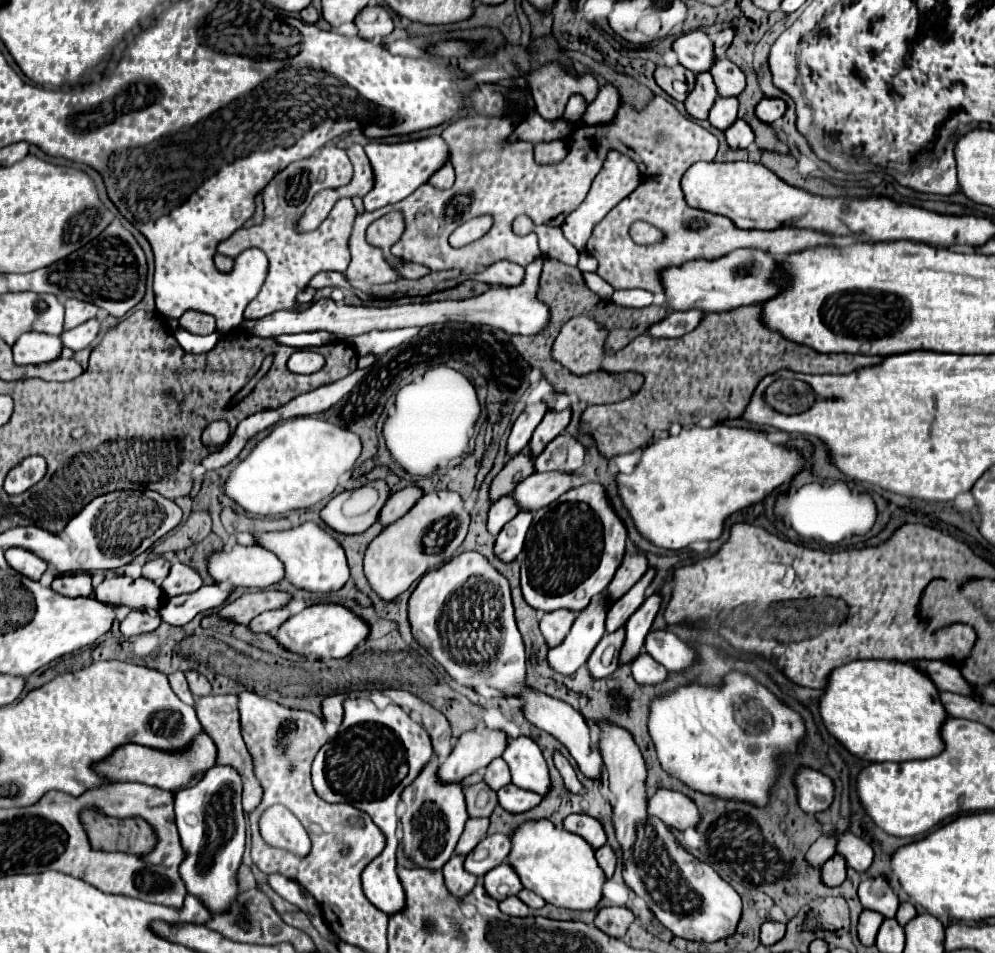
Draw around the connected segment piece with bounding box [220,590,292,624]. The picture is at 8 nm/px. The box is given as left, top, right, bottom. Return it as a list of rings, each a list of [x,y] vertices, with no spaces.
[[[258,590],[258,592],[248,592],[244,596],[240,596],[238,600],[226,604],[220,610],[220,616],[234,620],[234,622],[242,622],[242,624],[250,624],[252,618],[256,618],[258,614],[266,612],[266,610],[276,610],[286,606],[292,600],[292,596],[288,592],[282,590]]]

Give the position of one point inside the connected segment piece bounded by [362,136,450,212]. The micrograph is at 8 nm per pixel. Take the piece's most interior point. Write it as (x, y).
(400, 168)

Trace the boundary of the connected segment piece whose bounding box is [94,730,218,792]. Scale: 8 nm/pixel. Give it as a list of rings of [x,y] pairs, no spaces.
[[[202,730],[202,734],[198,734],[198,738],[190,742],[190,750],[186,750],[186,754],[166,754],[166,750],[150,750],[148,746],[138,746],[130,742],[122,748],[118,746],[118,750],[114,750],[110,758],[98,762],[94,770],[98,770],[102,778],[110,778],[112,782],[140,782],[140,784],[158,786],[162,790],[176,792],[178,788],[188,786],[202,772],[210,770],[216,764],[216,754],[218,750],[214,748],[214,740]]]

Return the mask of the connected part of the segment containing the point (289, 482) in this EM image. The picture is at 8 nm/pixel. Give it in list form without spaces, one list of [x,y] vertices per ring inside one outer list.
[[[312,416],[286,420],[276,424],[250,456],[234,468],[224,484],[224,492],[256,516],[278,516],[296,508],[310,508],[334,492],[338,476],[354,466],[360,450],[358,434],[326,420]]]

